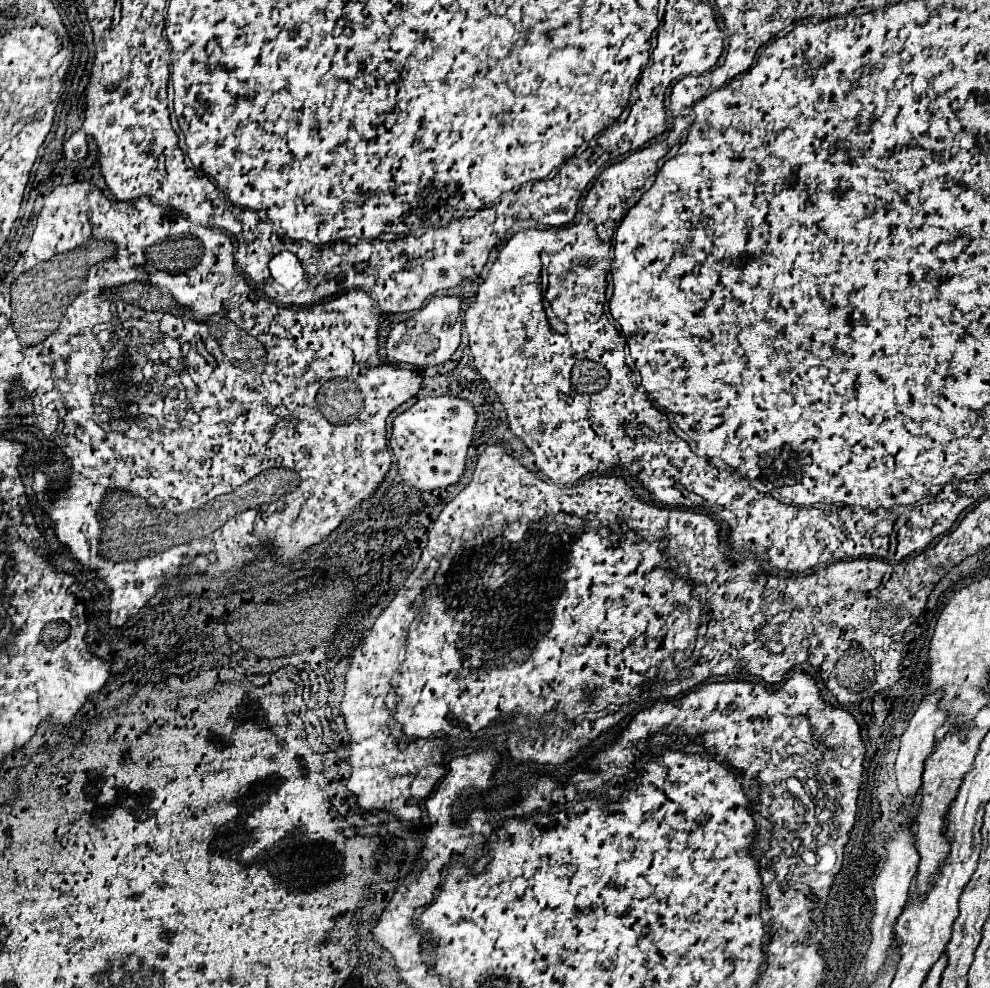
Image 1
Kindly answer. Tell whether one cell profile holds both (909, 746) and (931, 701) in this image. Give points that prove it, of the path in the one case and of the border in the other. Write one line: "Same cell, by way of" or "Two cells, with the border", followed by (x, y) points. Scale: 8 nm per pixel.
Same cell, by way of (914, 724)

